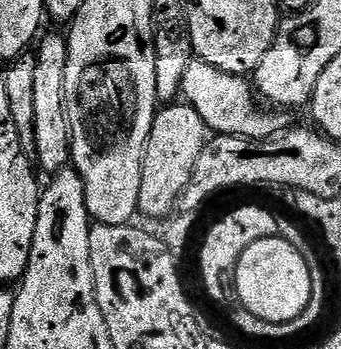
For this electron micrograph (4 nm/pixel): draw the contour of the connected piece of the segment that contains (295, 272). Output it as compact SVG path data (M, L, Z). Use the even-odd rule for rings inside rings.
M277 235L252 242L252 246L244 250L236 266L234 291L238 293L239 304L243 304L252 316L270 323L292 322L308 306L313 281L314 274L308 270L301 248Z

